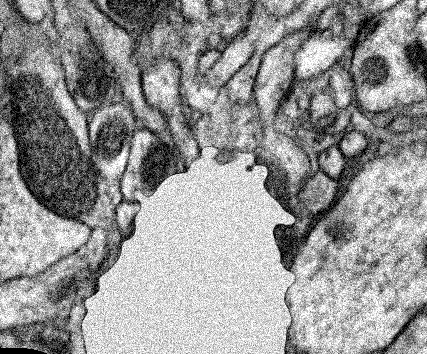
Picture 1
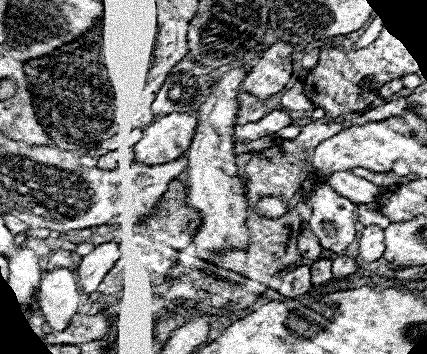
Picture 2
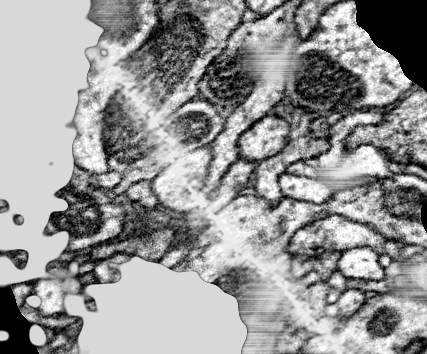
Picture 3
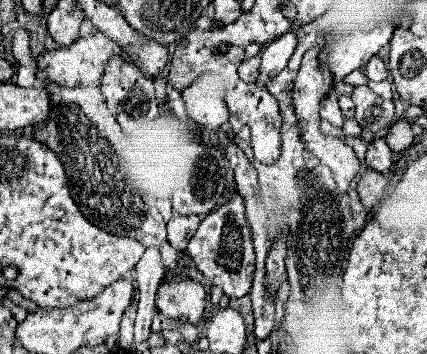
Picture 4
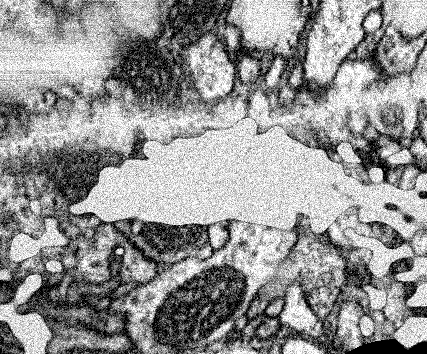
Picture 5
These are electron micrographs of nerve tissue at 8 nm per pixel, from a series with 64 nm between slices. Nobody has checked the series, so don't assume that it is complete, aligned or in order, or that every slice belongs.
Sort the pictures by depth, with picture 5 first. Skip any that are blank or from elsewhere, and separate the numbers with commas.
5, 2, 3, 1, 4

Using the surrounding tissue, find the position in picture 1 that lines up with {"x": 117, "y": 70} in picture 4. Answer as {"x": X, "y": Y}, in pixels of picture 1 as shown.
{"x": 79, "y": 50}

